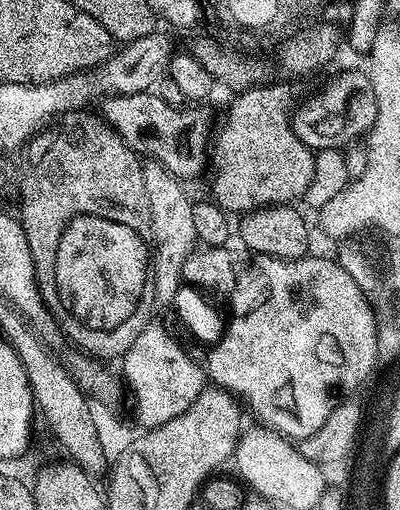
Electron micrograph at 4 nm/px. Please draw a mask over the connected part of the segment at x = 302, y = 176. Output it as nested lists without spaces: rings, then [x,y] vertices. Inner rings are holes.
[[[264,82],[248,87],[234,96],[227,120],[218,124],[213,135],[213,155],[227,163],[219,183],[227,192],[221,206],[228,213],[246,213],[259,207],[291,205],[306,196],[313,181],[316,152],[308,148],[291,124],[296,106],[295,91],[290,82]],[[299,199],[299,200],[295,200]]]

